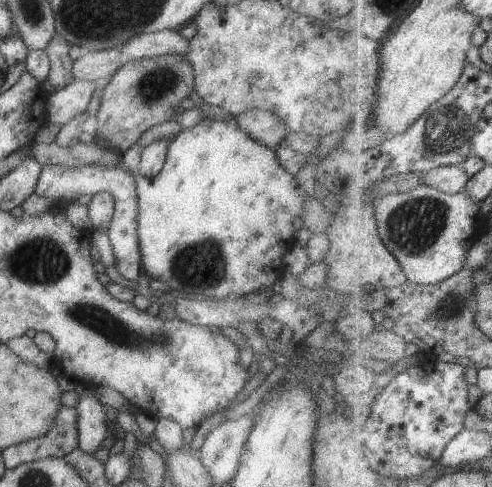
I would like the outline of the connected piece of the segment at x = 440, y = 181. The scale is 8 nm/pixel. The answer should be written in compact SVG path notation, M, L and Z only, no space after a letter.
M448 165L428 172L422 172L424 185L432 186L447 194L467 191L470 180L471 177L463 165Z

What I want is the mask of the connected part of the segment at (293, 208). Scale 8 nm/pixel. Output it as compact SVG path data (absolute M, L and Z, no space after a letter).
M206 116L202 122L192 128L183 128L169 142L167 159L160 173L154 178L144 178L140 173L134 174L136 180L138 198L138 246L142 256L142 271L151 280L158 280L170 287L170 290L178 291L182 296L190 295L204 299L232 299L245 297L258 288L271 287L283 273L286 252L292 248L292 240L295 231L301 227L302 213L301 201L306 198L306 190L299 184L295 175L290 174L278 160L273 148L267 147L253 139L245 130L238 126L235 118L227 120L215 120Z

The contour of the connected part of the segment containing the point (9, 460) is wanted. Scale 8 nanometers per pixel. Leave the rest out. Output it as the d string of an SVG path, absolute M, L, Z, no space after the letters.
M61 407L52 428L44 436L1 451L6 469L14 470L20 464L35 462L40 458L64 457L79 448L76 420L78 414L74 408Z

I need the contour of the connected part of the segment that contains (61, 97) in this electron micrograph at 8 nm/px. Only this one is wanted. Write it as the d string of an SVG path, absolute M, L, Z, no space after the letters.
M72 80L64 88L48 94L46 123L61 127L75 116L86 113L95 89L94 81Z

